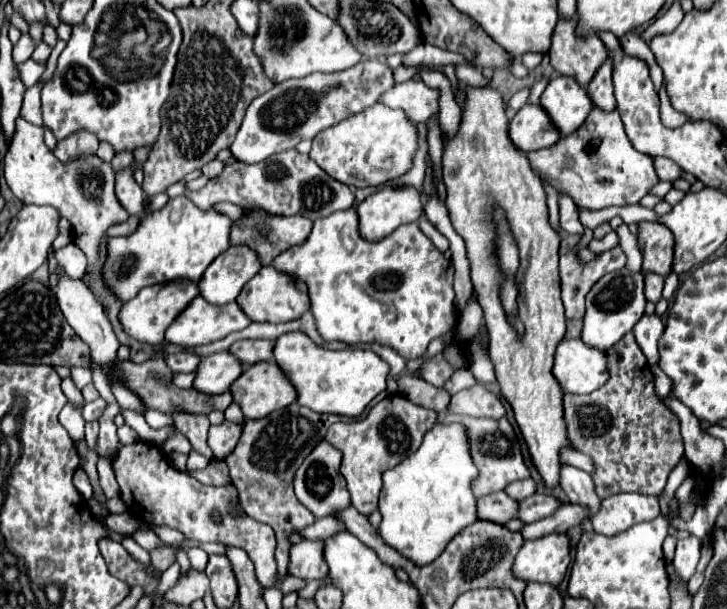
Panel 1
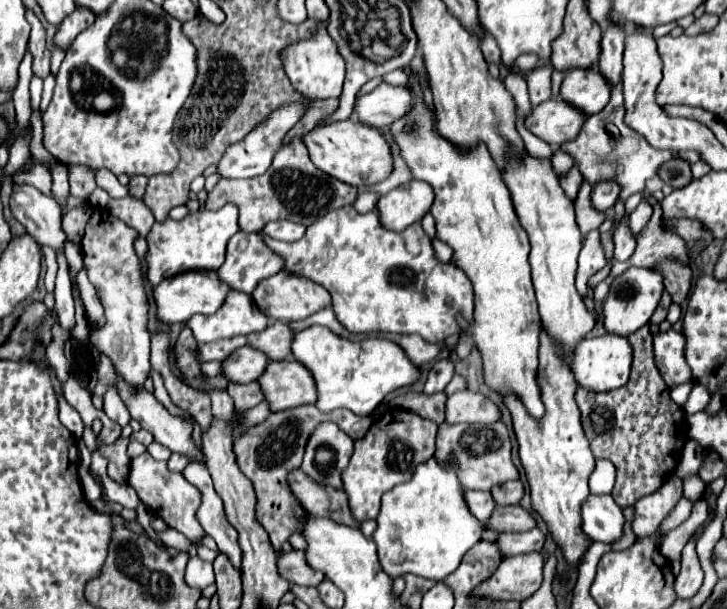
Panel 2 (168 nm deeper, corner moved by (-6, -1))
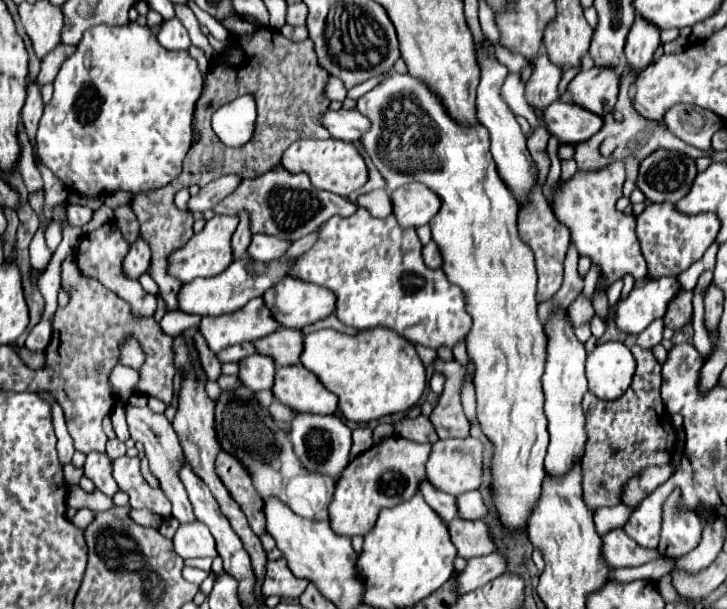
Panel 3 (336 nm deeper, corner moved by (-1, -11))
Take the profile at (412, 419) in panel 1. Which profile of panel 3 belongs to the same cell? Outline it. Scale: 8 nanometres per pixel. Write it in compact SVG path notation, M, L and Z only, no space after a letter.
M398 435L372 445L368 451L360 453L342 473L336 485L334 501L330 505L330 527L336 535L364 537L376 523L378 511L382 507L396 507L408 501L416 491L420 479L426 477L426 459L430 453L430 443L406 441Z

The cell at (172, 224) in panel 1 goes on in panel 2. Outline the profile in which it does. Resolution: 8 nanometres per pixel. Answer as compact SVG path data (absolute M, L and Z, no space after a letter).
M225 205L219 211L195 211L183 217L181 221L167 219L163 223L155 223L151 233L147 235L149 251L145 255L147 261L147 281L151 285L159 285L159 281L179 275L183 271L217 271L223 265L227 241L239 231L237 225L237 209L235 205Z

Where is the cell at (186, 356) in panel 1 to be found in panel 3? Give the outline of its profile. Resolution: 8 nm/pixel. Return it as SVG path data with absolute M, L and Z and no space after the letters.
M248 341L248 343L240 343L240 345L232 345L232 347L226 347L218 353L218 359L222 363L228 363L228 361L242 361L244 357L252 355L256 349L254 345Z

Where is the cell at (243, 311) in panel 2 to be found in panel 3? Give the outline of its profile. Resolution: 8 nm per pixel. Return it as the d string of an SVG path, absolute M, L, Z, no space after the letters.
M262 297L252 299L240 311L218 317L204 317L200 323L200 333L206 337L208 347L218 353L224 347L256 341L274 333L280 323L274 319Z

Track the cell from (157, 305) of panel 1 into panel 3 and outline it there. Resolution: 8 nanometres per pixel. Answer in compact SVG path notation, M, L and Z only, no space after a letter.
M272 259L272 261L262 261L262 275L250 275L246 271L246 263L234 261L224 273L210 277L210 279L194 279L190 283L184 283L178 295L180 309L184 313L194 313L194 315L224 315L224 313L234 313L242 309L250 299L262 297L270 287L280 283L284 277L288 277L290 267L294 263L282 263L282 259Z

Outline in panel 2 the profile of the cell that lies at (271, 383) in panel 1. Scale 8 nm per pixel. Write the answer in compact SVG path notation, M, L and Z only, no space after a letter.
M271 361L259 377L259 385L271 411L285 411L317 399L311 373L297 361Z

